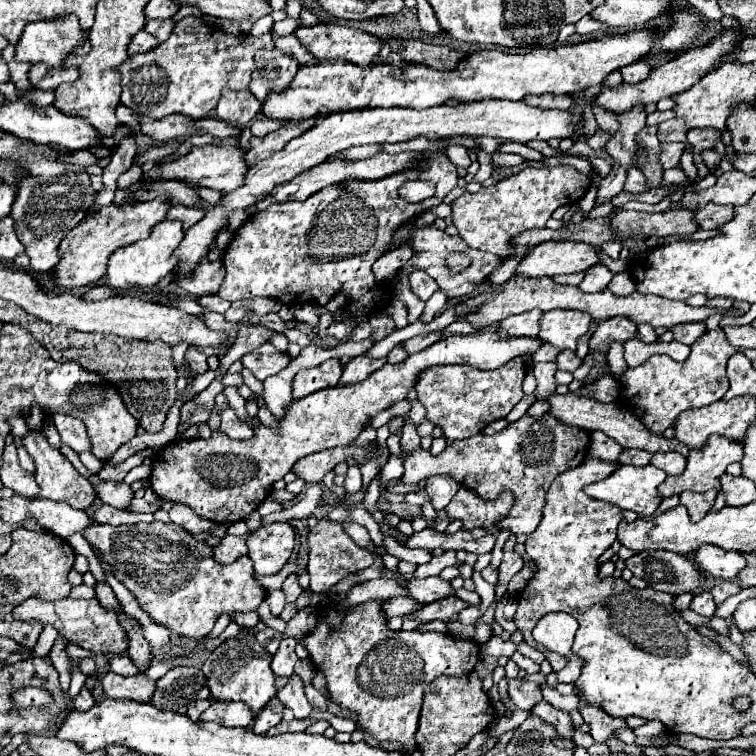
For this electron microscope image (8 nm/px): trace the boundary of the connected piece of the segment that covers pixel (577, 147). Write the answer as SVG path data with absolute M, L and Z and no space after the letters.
M576 141L571 147L571 149L567 152L563 152L563 154L573 156L583 155L589 157L591 161L595 158L602 158L604 160L608 160L608 163L610 165L614 165L613 160L607 154L605 149L593 150L586 143L586 141Z

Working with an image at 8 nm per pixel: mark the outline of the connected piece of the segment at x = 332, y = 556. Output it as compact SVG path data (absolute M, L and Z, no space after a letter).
M321 519L313 529L309 529L307 545L309 545L307 573L311 577L311 583L309 583L311 593L329 593L329 589L337 585L345 575L355 573L359 569L367 569L375 561L375 555L371 551L361 549L359 545L353 543L353 539L345 533L341 523L333 523L329 519Z

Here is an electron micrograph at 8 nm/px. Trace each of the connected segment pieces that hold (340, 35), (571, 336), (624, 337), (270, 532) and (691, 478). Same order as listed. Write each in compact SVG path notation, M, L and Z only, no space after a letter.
M335 23L299 27L295 35L315 59L343 59L359 67L367 67L381 49L377 37Z
M571 309L547 311L541 319L539 337L559 349L575 351L577 339L591 327L591 315Z
M615 317L615 319L607 319L607 321L599 323L591 341L589 341L589 347L591 347L589 353L593 357L593 369L583 379L583 387L593 385L601 375L607 373L607 347L615 341L625 343L625 341L633 339L635 335L637 335L637 323L631 323L629 319Z
M289 523L261 525L247 537L249 557L255 563L257 575L277 573L289 559L295 547L295 531Z
M711 435L707 447L691 449L687 457L687 469L681 475L667 477L659 485L663 497L681 493L683 489L705 493L709 489L719 489L719 479L727 465L743 459L743 443L735 443L723 435Z

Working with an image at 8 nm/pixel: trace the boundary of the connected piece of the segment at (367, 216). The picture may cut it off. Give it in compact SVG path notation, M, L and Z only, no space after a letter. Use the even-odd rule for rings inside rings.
M445 153L433 155L433 159L427 163L427 169L421 171L421 175L417 177L415 173L403 171L403 173L395 173L391 177L379 179L379 181L351 181L345 185L333 185L327 187L315 195L311 195L311 199L305 201L287 201L287 203L273 203L269 205L263 213L255 213L253 217L249 217L233 235L233 241L229 243L223 263L227 269L225 281L219 287L219 297L227 299L227 301L239 301L239 299L247 299L247 297L269 297L269 299L277 299L285 305L299 305L299 303L315 303L319 307L325 307L335 295L345 293L349 297L349 305L347 311L351 311L353 315L375 315L381 313L389 301L391 301L391 287L385 287L381 283L377 283L371 265L389 249L393 249L395 243L395 233L401 227L407 227L411 223L415 223L415 219L435 207L443 203L443 197L457 185L457 171L455 165L445 157ZM405 181L433 181L437 187L437 193L417 205L409 205L407 201L403 201L399 197L399 187Z

